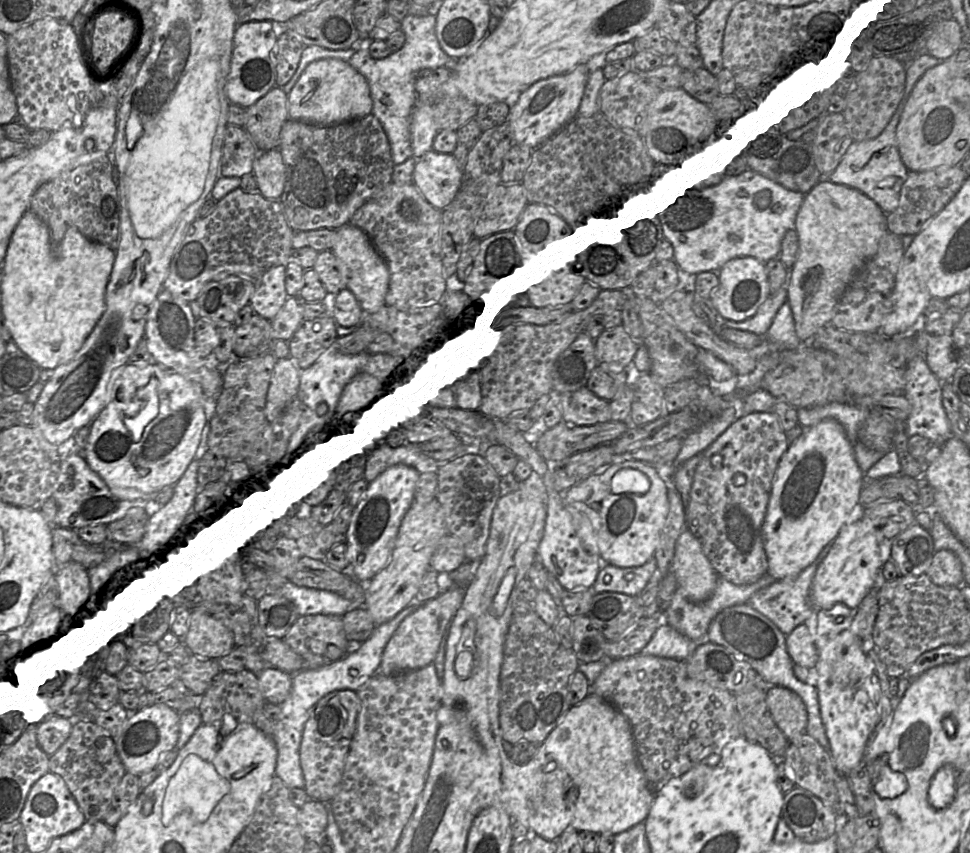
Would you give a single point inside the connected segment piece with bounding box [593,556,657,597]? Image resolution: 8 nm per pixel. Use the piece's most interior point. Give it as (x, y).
(631, 581)

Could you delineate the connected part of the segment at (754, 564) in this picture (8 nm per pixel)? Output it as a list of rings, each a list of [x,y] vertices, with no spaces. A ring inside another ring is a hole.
[[[773,411],[751,412],[738,418],[701,452],[686,503],[686,529],[699,539],[704,554],[718,576],[735,585],[752,584],[767,574],[763,524],[773,478],[789,445],[786,431]]]

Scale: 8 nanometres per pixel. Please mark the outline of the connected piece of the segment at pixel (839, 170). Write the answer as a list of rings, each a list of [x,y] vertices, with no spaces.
[[[924,54],[907,66],[903,97],[884,130],[872,139],[853,140],[837,168],[826,177],[829,181],[859,190],[872,199],[886,215],[895,211],[899,204],[901,188],[908,177],[908,169],[902,162],[898,150],[896,128],[915,83],[929,68],[939,64],[940,61],[944,60],[939,60],[930,54]]]

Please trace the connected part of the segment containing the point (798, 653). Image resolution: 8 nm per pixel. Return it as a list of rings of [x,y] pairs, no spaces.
[[[814,618],[810,622],[797,626],[786,637],[786,646],[793,664],[814,669],[818,661],[818,651],[815,645]]]

